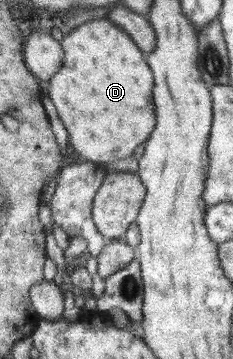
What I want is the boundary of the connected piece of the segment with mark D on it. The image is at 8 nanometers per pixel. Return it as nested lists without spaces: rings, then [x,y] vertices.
[[[105,17],[88,21],[68,33],[62,40],[66,51],[65,67],[49,81],[46,94],[51,99],[60,120],[67,125],[68,142],[86,160],[106,166],[113,161],[129,157],[139,143],[149,138],[155,125],[154,107],[151,99],[151,72],[143,61],[135,42],[123,27]]]

